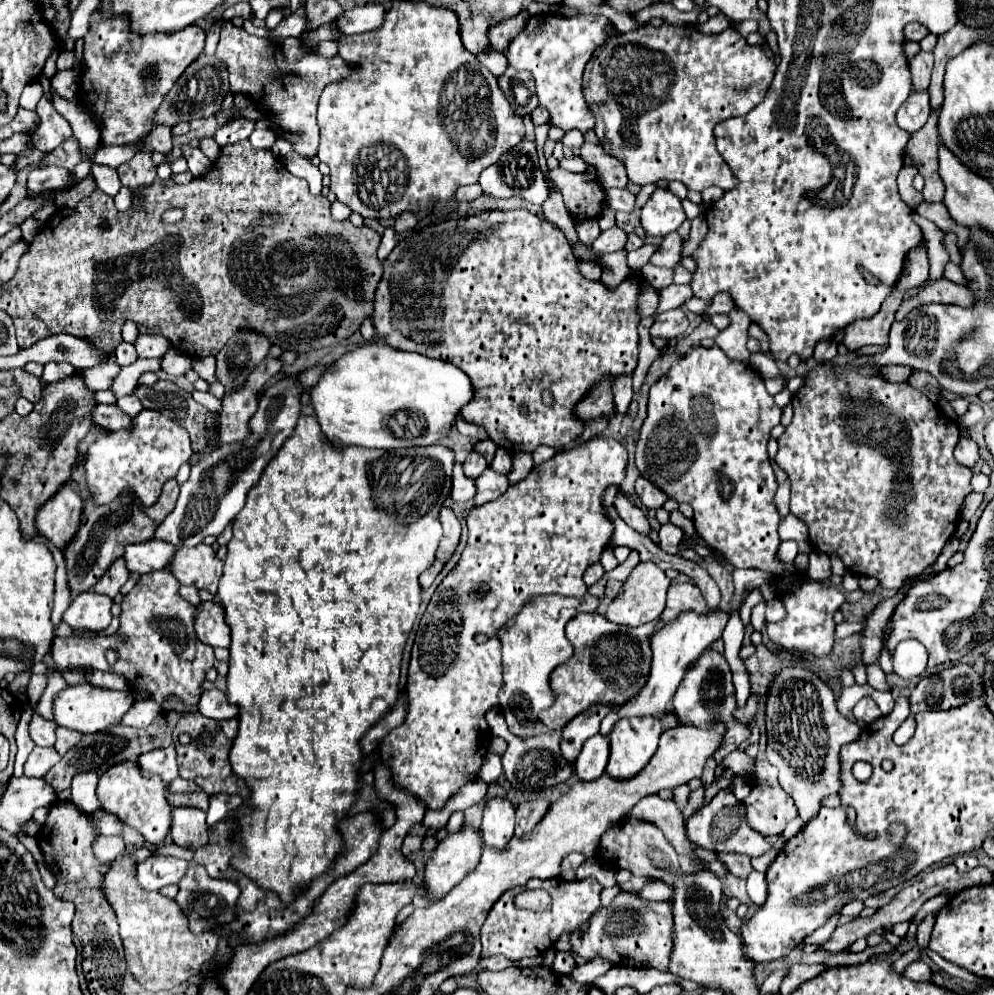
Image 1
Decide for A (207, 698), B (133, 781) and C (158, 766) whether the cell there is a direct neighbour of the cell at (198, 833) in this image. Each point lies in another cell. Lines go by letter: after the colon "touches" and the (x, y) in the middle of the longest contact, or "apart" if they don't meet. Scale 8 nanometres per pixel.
A: apart
B: touches (170, 821)
C: apart

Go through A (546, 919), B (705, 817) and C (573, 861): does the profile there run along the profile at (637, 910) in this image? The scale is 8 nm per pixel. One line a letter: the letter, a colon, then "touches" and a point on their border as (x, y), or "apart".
A: touches (594, 912)
B: apart
C: apart

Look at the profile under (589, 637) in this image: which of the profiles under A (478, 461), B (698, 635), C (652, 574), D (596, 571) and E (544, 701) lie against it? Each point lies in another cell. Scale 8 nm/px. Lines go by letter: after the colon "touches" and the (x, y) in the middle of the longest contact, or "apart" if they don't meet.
A: apart
B: touches (646, 676)
C: touches (627, 625)
D: apart
E: touches (565, 661)

